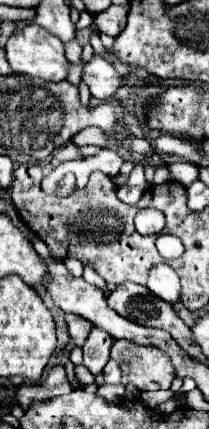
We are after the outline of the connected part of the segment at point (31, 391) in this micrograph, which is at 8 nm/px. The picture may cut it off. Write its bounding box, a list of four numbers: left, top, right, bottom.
[17,365,73,409]

